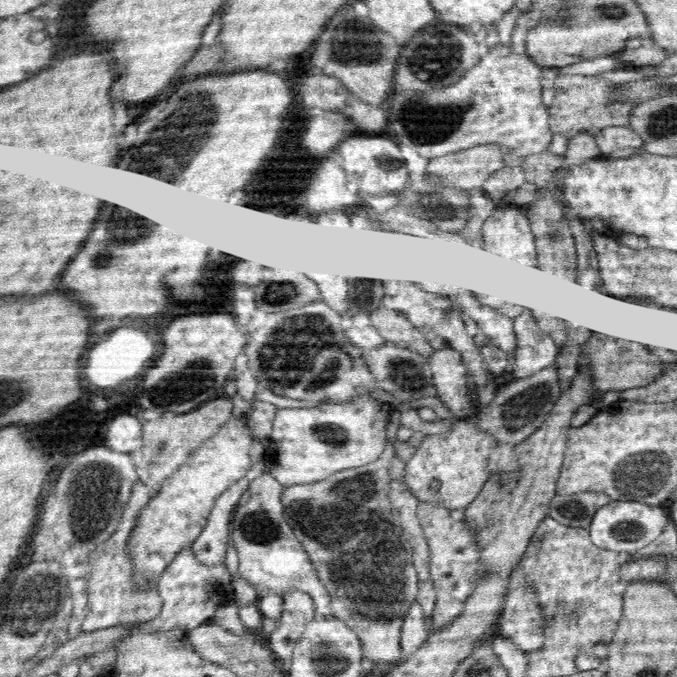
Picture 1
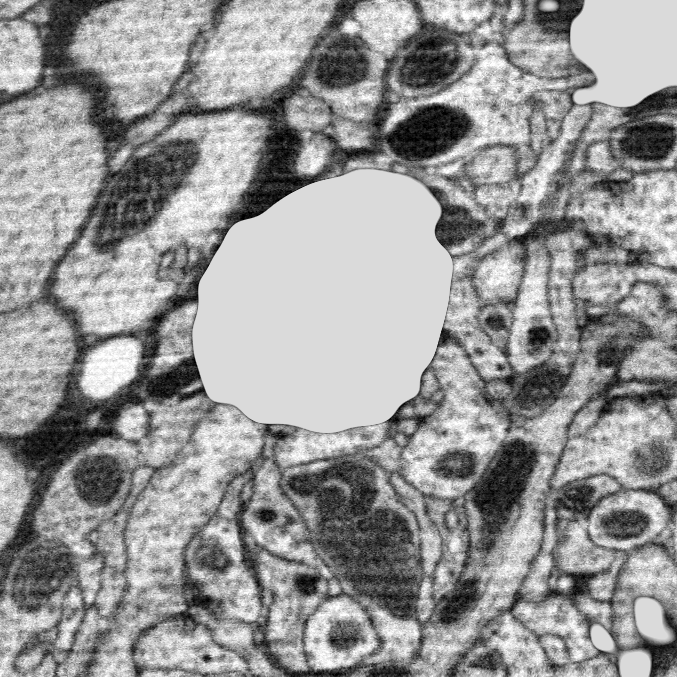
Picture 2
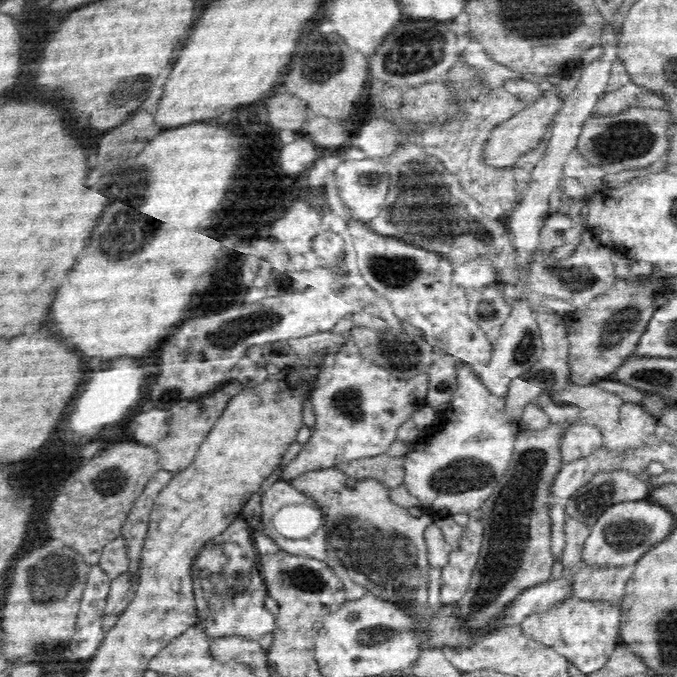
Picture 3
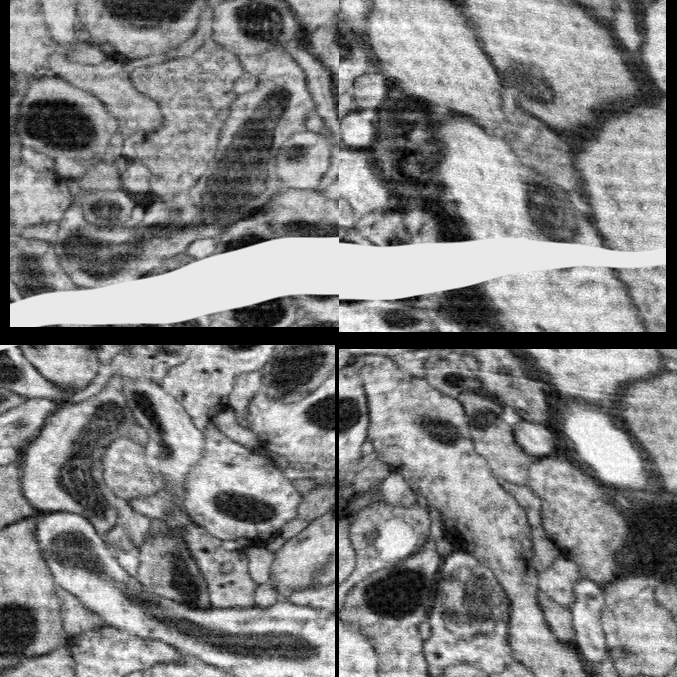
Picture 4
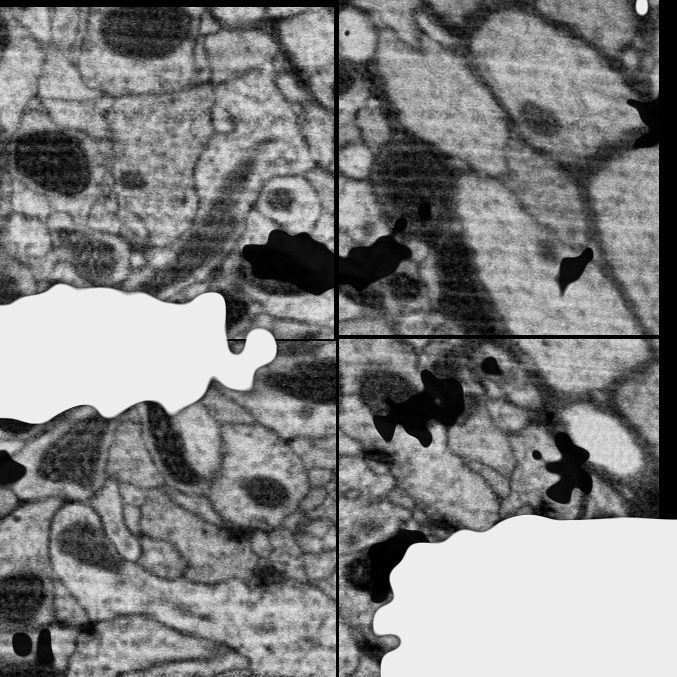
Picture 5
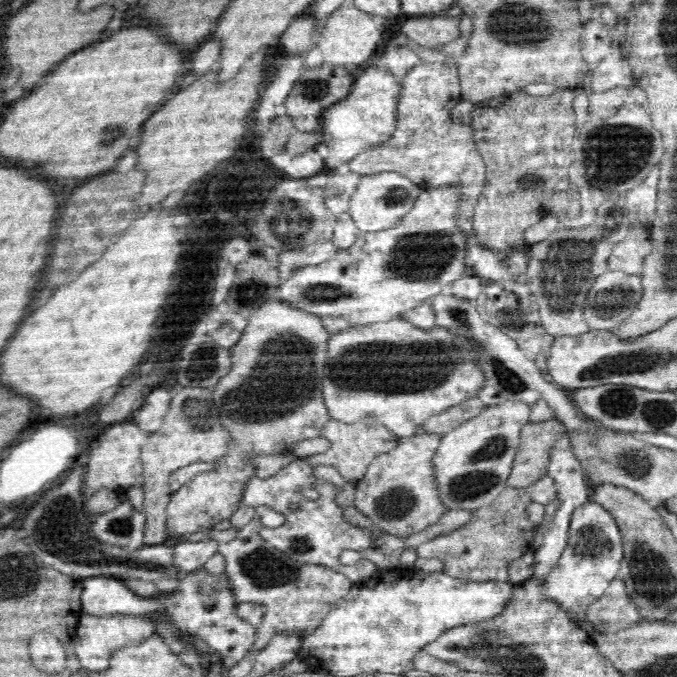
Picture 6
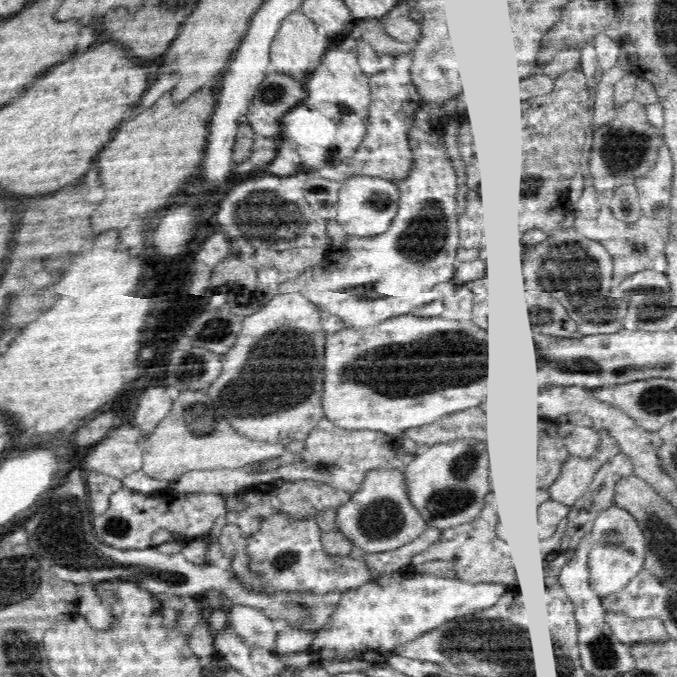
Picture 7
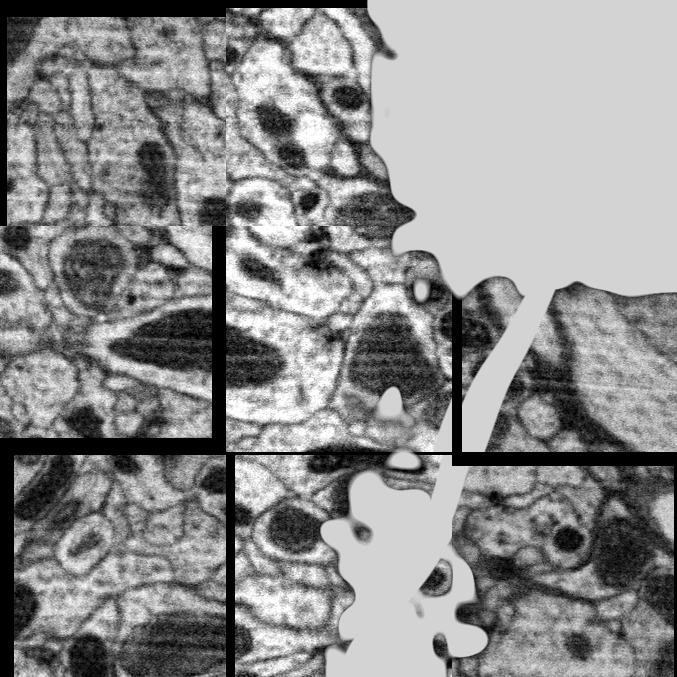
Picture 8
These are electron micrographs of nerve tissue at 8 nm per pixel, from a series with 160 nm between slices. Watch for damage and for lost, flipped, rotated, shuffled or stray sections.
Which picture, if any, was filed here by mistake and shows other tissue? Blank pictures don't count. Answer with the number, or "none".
none

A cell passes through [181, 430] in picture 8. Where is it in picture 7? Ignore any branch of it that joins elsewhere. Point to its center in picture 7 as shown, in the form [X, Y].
[474, 424]

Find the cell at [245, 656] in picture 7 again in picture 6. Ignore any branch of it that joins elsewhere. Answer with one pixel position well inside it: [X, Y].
[202, 609]

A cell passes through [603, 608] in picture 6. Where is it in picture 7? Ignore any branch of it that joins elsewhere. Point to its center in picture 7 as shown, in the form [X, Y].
[649, 631]

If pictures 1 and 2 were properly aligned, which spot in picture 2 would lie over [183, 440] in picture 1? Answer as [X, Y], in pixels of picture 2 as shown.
[188, 425]

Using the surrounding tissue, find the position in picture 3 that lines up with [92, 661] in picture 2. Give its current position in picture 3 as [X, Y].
[105, 667]

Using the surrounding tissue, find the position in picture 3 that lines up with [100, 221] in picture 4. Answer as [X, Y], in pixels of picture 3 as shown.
[570, 247]

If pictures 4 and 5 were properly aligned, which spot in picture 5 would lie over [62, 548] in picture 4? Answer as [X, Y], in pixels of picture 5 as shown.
[62, 534]

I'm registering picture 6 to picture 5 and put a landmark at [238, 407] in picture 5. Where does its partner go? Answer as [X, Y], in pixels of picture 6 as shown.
[435, 405]

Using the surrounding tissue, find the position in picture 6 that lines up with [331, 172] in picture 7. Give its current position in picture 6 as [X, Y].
[357, 171]

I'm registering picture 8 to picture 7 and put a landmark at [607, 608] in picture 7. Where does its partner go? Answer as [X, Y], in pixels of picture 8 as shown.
[84, 603]

